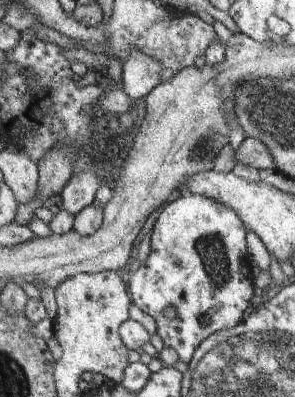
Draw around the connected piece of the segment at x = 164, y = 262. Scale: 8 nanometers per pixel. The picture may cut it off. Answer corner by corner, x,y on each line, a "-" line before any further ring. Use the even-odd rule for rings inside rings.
182,193
157,215
150,233
150,252
144,263
129,275
129,297
144,313
155,319
156,333
163,345
172,347
178,361
188,363
198,344
218,330
234,327
253,296
252,262
246,252
246,232
238,216
226,206
206,196
-
174,307
175,316
166,318
162,311

